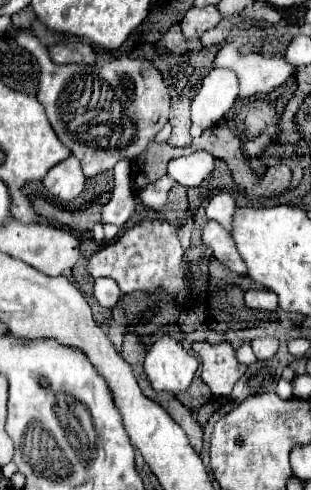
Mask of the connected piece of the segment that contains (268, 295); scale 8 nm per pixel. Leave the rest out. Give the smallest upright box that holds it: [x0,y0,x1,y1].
[245,288,279,310]

